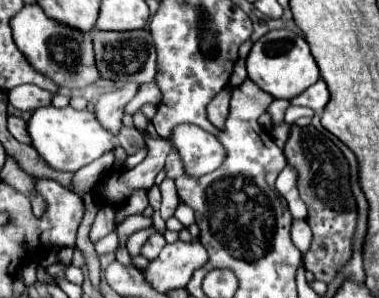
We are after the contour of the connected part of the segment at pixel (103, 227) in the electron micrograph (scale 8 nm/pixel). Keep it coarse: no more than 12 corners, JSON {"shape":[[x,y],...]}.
{"shape":[[103,206],[93,220],[89,240],[93,244],[99,236],[115,230],[115,210]]}

